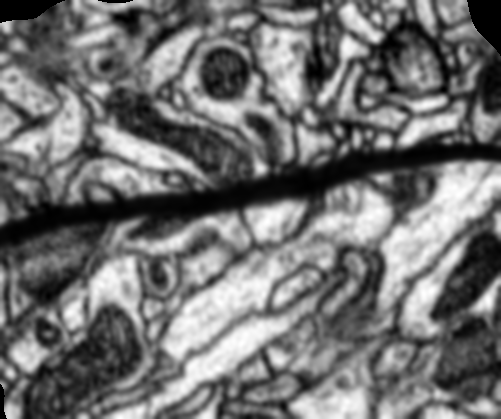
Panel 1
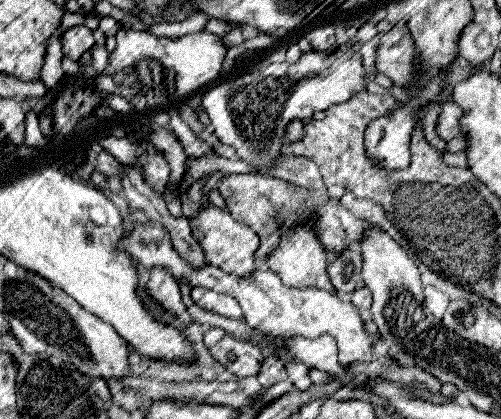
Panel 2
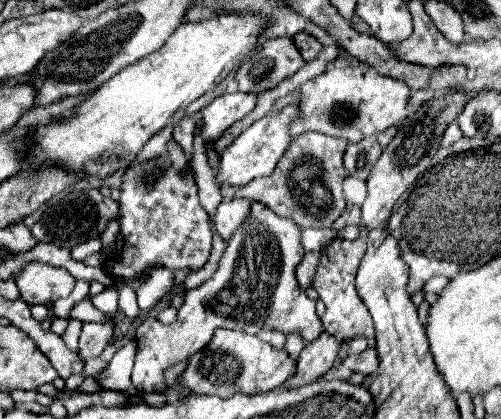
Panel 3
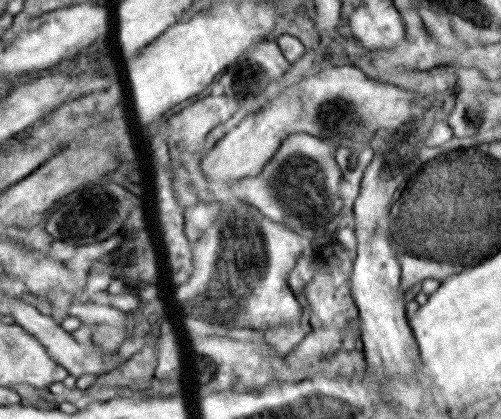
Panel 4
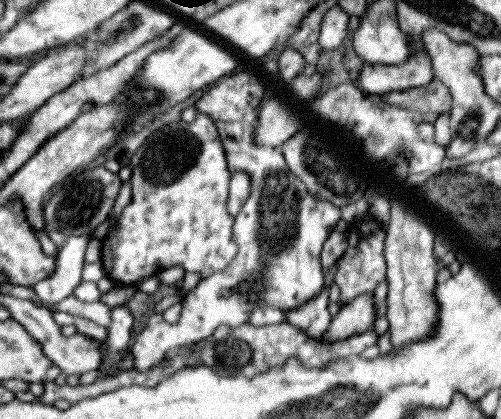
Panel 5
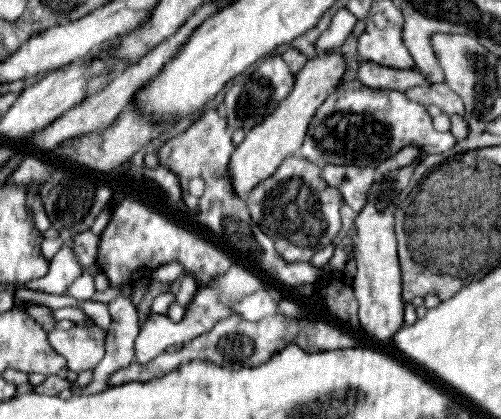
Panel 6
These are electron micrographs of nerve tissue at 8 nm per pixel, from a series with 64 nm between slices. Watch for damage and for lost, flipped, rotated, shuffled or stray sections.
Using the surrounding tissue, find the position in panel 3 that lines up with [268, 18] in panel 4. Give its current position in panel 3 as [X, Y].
[284, 16]

